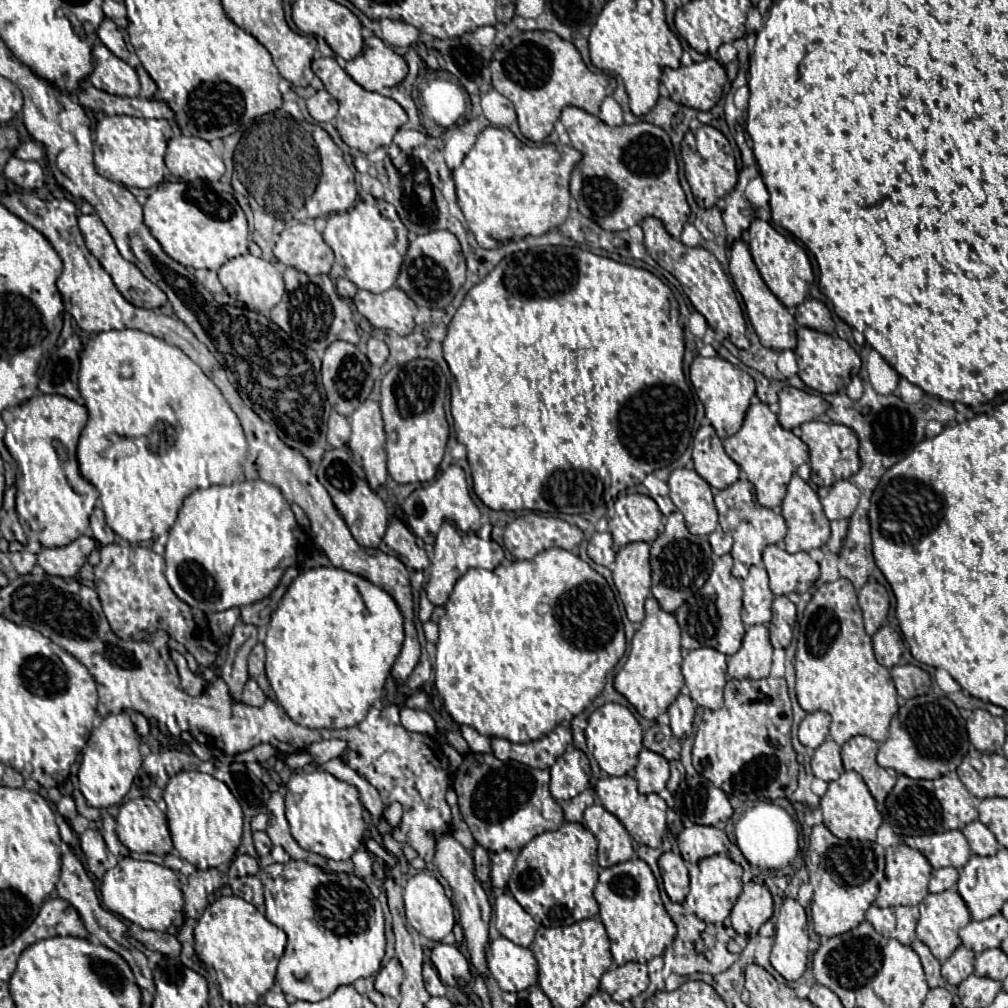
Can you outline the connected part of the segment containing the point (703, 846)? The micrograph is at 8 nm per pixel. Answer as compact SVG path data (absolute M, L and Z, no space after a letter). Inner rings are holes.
M691 826L685 828L679 836L677 836L677 846L681 856L691 862L697 864L699 860L707 858L707 856L715 856L715 854L725 854L725 840L727 840L727 848L729 848L729 838L723 830L713 828L713 826Z

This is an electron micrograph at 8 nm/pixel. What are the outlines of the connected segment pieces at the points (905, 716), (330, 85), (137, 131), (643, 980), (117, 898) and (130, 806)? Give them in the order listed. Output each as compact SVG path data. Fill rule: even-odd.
M933 690L923 696L905 700L895 718L891 720L889 738L877 744L879 766L893 768L895 772L909 778L925 780L935 780L943 774L953 772L969 750L965 720L961 718L957 706L945 696L935 696Z
M319 58L313 60L313 72L315 76L321 78L321 82L325 84L325 90L339 102L339 112L337 112L337 132L341 134L343 142L351 148L357 148L365 154L381 148L381 146L389 146L395 132L407 122L407 114L405 110L387 96L381 96L377 92L369 92L363 90L337 62L335 58Z
M105 116L99 124L97 124L97 130L95 130L95 168L101 176L113 180L113 182L119 182L127 188L135 186L135 188L153 188L153 186L159 186L163 182L163 174L165 174L165 162L163 162L163 156L165 156L165 148L167 148L167 142L171 138L179 138L179 136L173 137L173 128L167 120L147 120L147 118L133 118L133 116Z
M627 962L611 968L601 976L601 990L607 992L615 1002L625 1002L641 994L649 984L647 966L639 962Z
M119 858L117 866L107 870L103 876L101 898L109 912L119 914L143 930L167 930L173 924L177 912L183 910L183 896L177 884L177 874L165 866L133 858Z
M143 796L119 806L117 838L131 852L165 856L173 850L167 818L157 803Z

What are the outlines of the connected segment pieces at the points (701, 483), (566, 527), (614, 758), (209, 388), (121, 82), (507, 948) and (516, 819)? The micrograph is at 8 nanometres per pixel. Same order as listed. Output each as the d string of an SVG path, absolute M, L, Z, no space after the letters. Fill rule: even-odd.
M687 468L673 470L667 484L669 496L683 512L689 532L695 532L697 536L711 534L717 528L717 510L711 486L695 470Z
M535 512L515 518L507 524L503 534L505 548L517 560L531 560L551 546L573 550L581 540L583 532L577 526L571 526L559 518L539 516Z
M603 704L589 716L589 726L585 728L585 738L587 738L587 748L597 760L599 768L607 772L609 776L625 776L629 774L635 764L641 746L641 726L637 718L631 714L629 708L619 706L619 704Z
M125 328L95 334L83 344L79 358L79 392L85 408L89 410L89 422L83 428L77 446L79 470L81 476L99 490L105 520L123 540L137 544L167 534L177 520L183 500L191 492L213 484L229 486L243 474L247 440L239 418L219 388L177 346L171 346L141 330ZM117 434L139 440L135 456L113 456L107 452L107 448L119 440Z
M101 42L93 46L93 72L89 74L89 82L109 94L129 98L139 96L137 72L127 62L109 52Z
M499 936L487 952L491 976L505 992L519 992L537 984L537 960L529 948L521 948Z
M469 752L463 756L463 764L455 772L453 788L459 796L459 810L463 820L467 822L477 844L487 848L489 852L501 852L501 850L519 852L535 836L547 830L557 830L563 824L563 810L549 794L549 770L535 770L519 762L501 762L493 754Z

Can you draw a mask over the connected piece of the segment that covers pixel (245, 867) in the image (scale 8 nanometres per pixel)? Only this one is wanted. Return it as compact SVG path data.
M240 854L231 862L231 866L229 866L227 873L229 877L243 877L256 875L259 869L259 864L255 858Z

